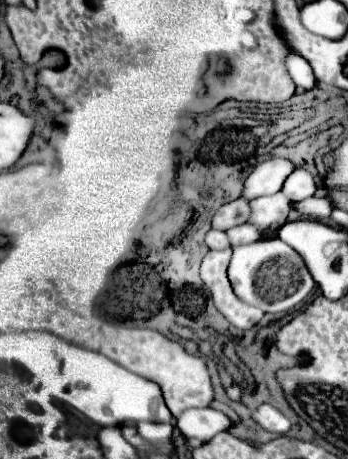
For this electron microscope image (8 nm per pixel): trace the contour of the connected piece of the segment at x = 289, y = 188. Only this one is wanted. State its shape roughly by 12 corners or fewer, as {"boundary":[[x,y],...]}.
{"boundary":[[307,170],[285,180],[281,192],[293,202],[311,198],[317,190]]}

